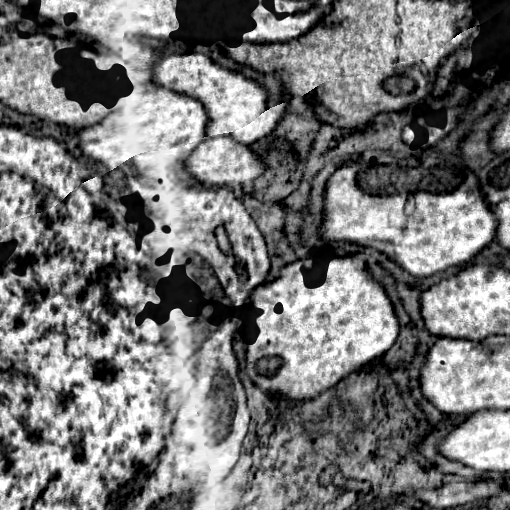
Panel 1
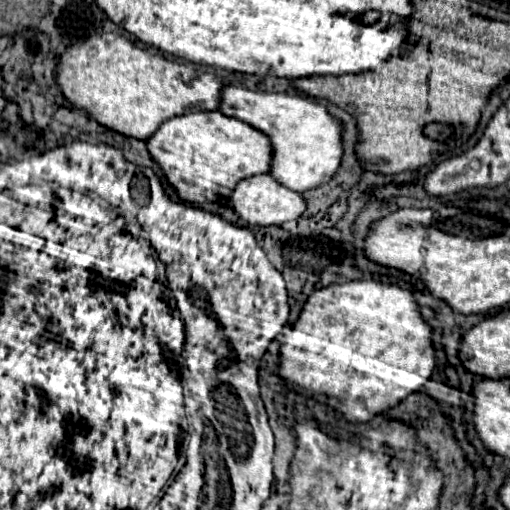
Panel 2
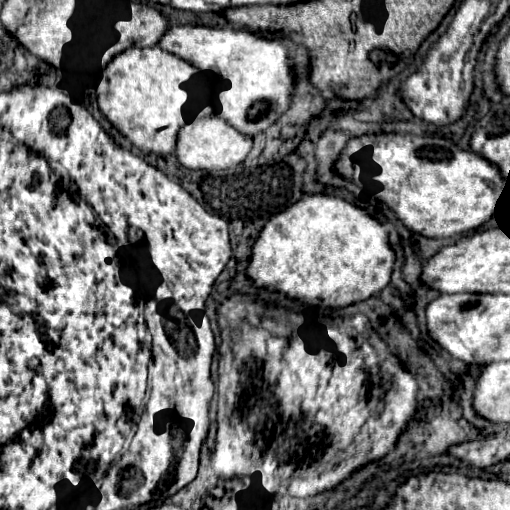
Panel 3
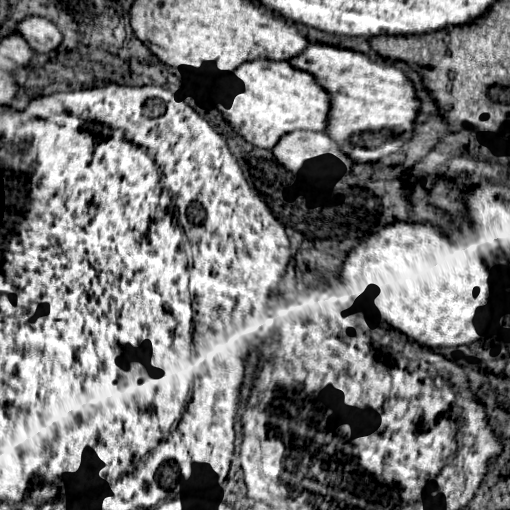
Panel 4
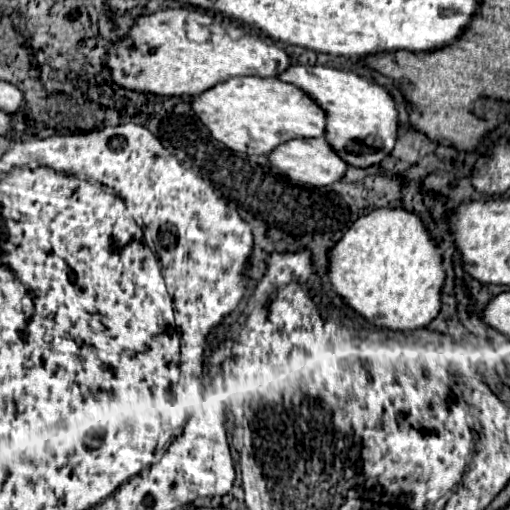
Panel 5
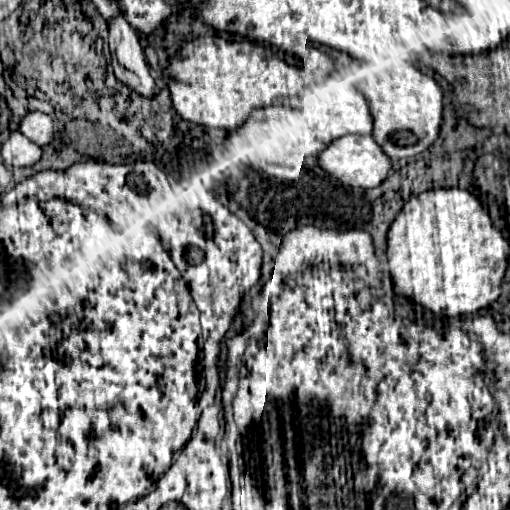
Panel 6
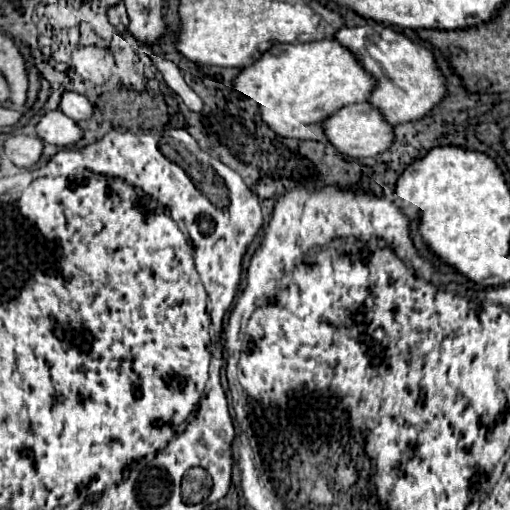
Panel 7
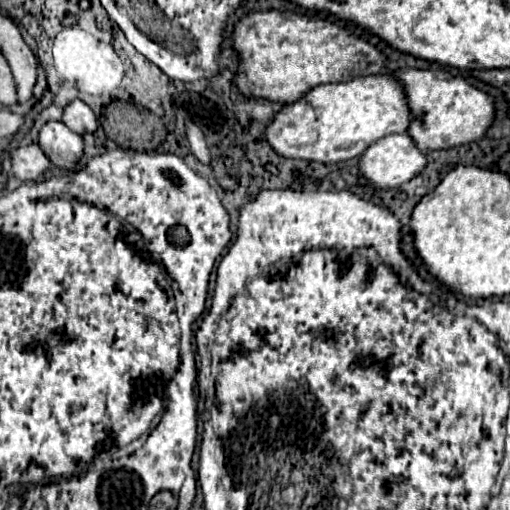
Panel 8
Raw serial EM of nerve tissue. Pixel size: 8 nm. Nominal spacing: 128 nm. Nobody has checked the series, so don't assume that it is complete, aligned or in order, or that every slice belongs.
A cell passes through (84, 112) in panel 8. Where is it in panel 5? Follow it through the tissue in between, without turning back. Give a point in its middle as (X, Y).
(7, 96)

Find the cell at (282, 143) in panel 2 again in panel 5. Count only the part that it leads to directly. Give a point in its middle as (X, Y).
(363, 120)

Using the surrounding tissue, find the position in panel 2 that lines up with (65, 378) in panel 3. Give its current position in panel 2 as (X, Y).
(108, 424)

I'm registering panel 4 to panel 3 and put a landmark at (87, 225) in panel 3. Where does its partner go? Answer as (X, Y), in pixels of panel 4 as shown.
(152, 204)

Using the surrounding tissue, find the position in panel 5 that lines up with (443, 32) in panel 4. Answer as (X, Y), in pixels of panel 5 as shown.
(396, 48)

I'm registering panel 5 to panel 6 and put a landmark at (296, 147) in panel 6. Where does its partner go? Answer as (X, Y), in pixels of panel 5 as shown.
(276, 126)

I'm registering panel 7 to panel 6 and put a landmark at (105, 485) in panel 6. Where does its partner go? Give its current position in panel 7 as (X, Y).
(125, 459)

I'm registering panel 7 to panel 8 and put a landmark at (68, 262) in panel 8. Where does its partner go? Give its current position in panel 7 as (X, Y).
(89, 248)

